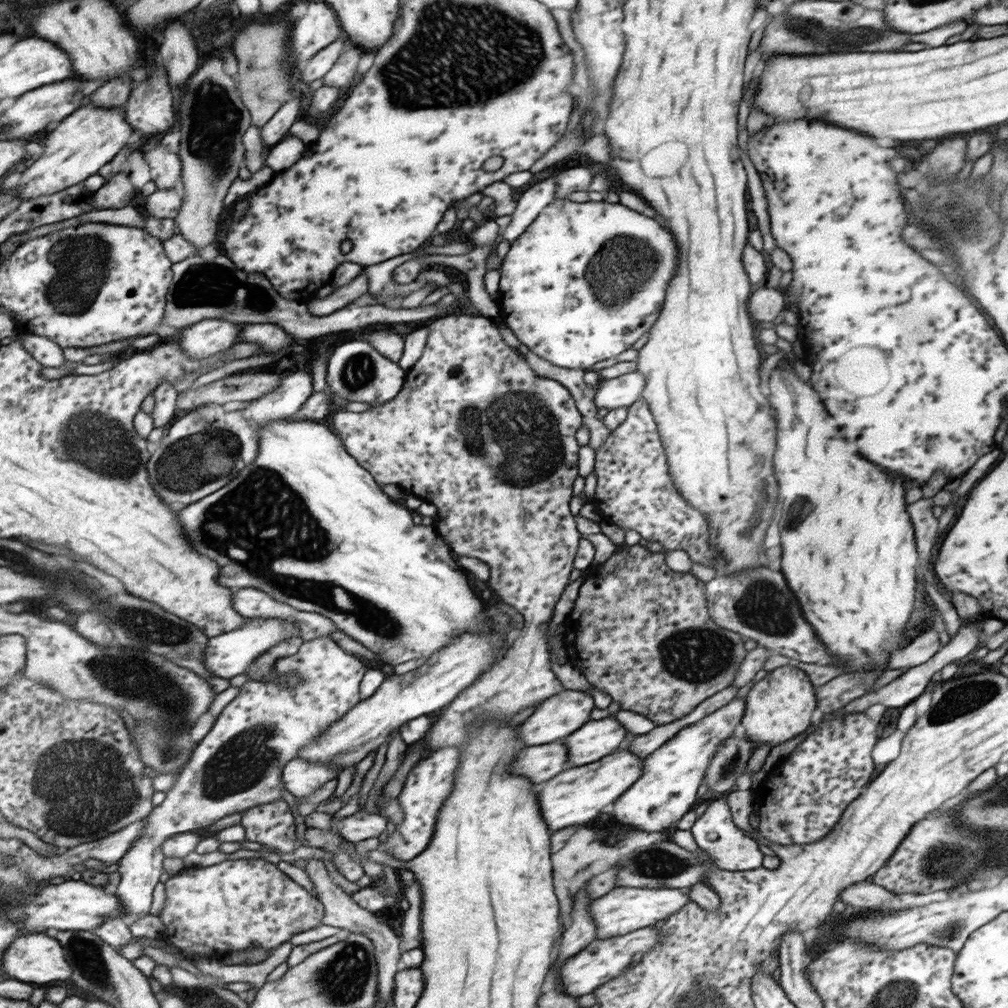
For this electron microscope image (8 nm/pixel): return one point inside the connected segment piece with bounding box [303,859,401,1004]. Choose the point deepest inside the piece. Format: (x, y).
(340, 911)

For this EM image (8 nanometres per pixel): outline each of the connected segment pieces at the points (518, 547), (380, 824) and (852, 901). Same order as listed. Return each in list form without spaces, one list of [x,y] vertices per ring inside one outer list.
[[[477,314],[465,315],[445,315],[435,322],[431,322],[427,326],[429,334],[427,334],[427,342],[423,348],[421,358],[415,361],[415,364],[406,371],[405,378],[403,378],[402,388],[399,393],[395,395],[389,402],[375,406],[372,409],[363,412],[350,412],[346,410],[335,410],[333,418],[331,419],[331,428],[336,430],[337,436],[341,438],[341,442],[345,444],[345,450],[362,467],[369,470],[377,483],[395,484],[400,488],[409,490],[411,494],[418,496],[425,502],[430,502],[437,508],[435,516],[433,516],[433,526],[441,537],[445,538],[445,542],[449,542],[449,546],[458,556],[469,556],[469,558],[477,558],[481,562],[485,562],[489,570],[489,578],[487,584],[491,590],[495,590],[498,598],[503,600],[503,603],[513,607],[520,615],[523,616],[525,626],[521,629],[518,636],[510,640],[511,644],[503,652],[497,662],[494,662],[486,672],[477,677],[473,684],[465,688],[464,692],[457,694],[453,700],[441,714],[439,718],[429,726],[427,733],[421,737],[421,755],[427,752],[433,752],[437,748],[445,748],[445,746],[455,746],[458,749],[465,744],[465,738],[468,736],[468,726],[472,723],[481,722],[501,722],[511,718],[513,714],[517,714],[523,708],[535,706],[537,702],[553,696],[559,692],[563,692],[565,688],[557,677],[553,674],[550,664],[550,654],[547,654],[547,638],[545,632],[549,618],[551,618],[551,610],[553,604],[557,602],[561,590],[567,584],[567,574],[573,566],[573,558],[576,558],[577,540],[579,540],[579,532],[575,530],[575,520],[569,512],[569,498],[571,498],[571,484],[577,478],[577,444],[576,438],[573,434],[583,424],[583,416],[579,416],[579,410],[576,408],[576,401],[568,388],[562,386],[550,378],[541,377],[525,362],[524,358],[519,358],[501,338],[499,338],[498,328],[491,324],[491,319],[482,317]]]
[[[360,810],[346,816],[343,820],[333,818],[331,828],[339,832],[349,843],[371,837],[382,839],[385,835],[385,817],[382,818],[379,813]]]
[[[868,879],[841,889],[839,900],[844,904],[851,905],[856,910],[859,908],[888,910],[899,905],[893,899],[893,895],[894,893],[871,883]]]

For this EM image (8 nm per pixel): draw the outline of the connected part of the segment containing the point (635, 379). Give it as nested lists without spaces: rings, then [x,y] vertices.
[[[637,371],[602,379],[593,395],[593,404],[605,410],[628,407],[640,397],[644,382],[643,376]]]

